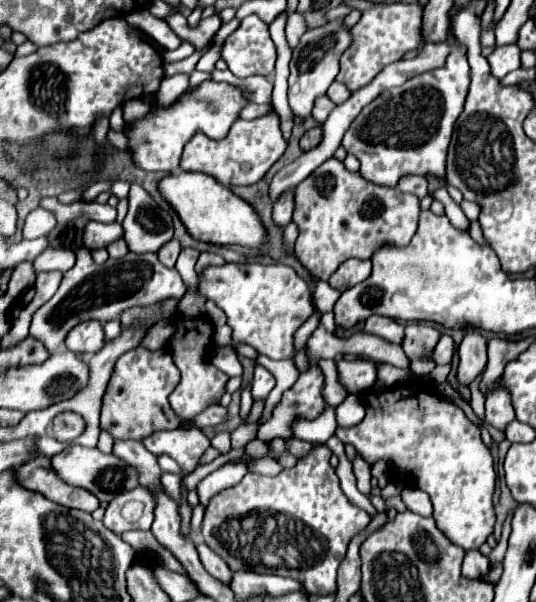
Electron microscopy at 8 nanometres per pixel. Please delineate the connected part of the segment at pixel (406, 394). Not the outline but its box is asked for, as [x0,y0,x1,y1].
[335,384,497,550]

